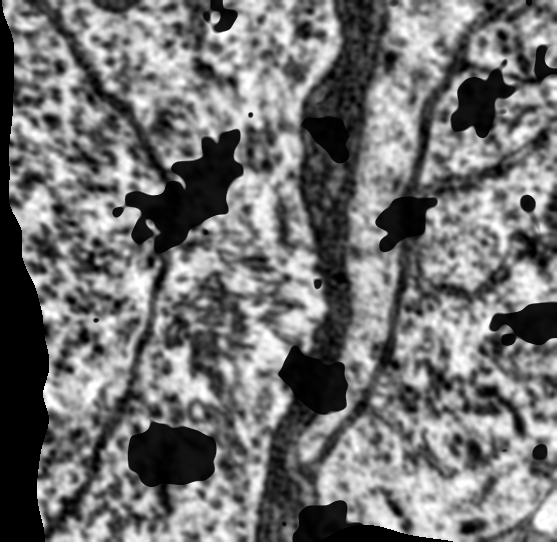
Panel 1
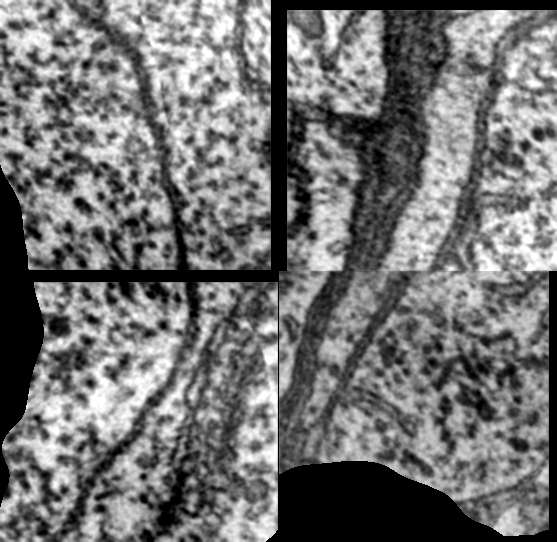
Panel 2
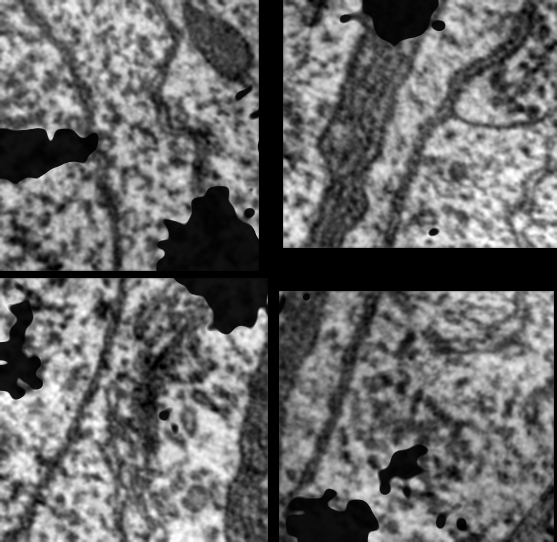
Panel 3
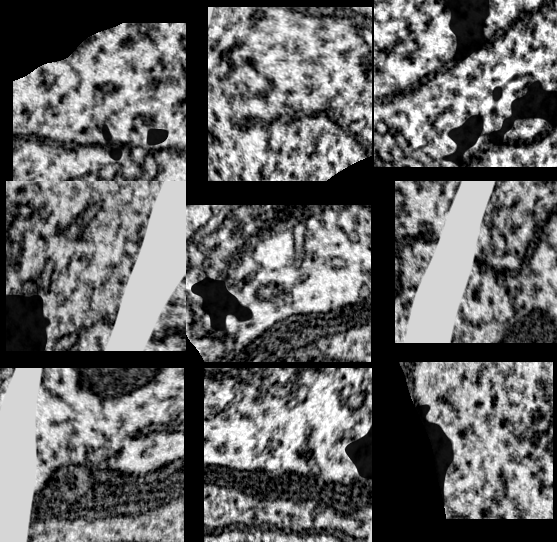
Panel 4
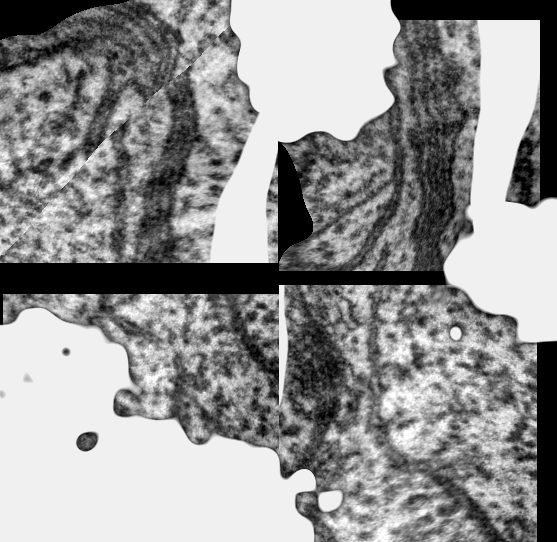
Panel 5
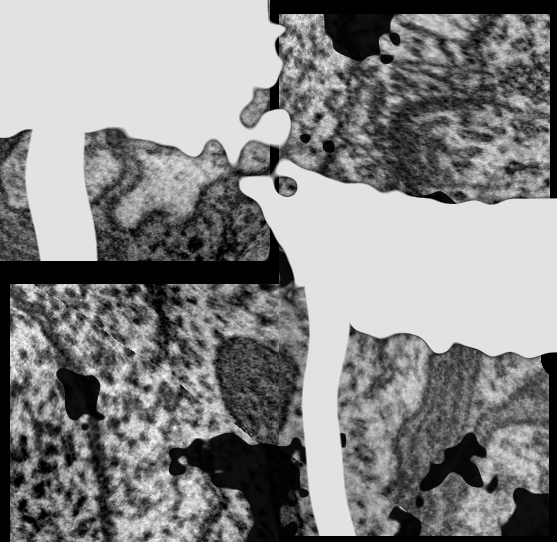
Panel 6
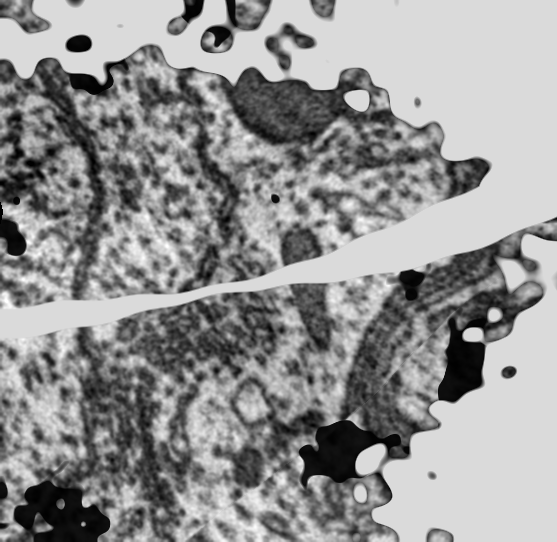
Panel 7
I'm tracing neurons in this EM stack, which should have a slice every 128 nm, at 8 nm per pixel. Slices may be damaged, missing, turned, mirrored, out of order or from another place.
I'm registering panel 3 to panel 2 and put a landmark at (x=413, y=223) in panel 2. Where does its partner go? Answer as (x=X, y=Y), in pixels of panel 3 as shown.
(x=342, y=230)

